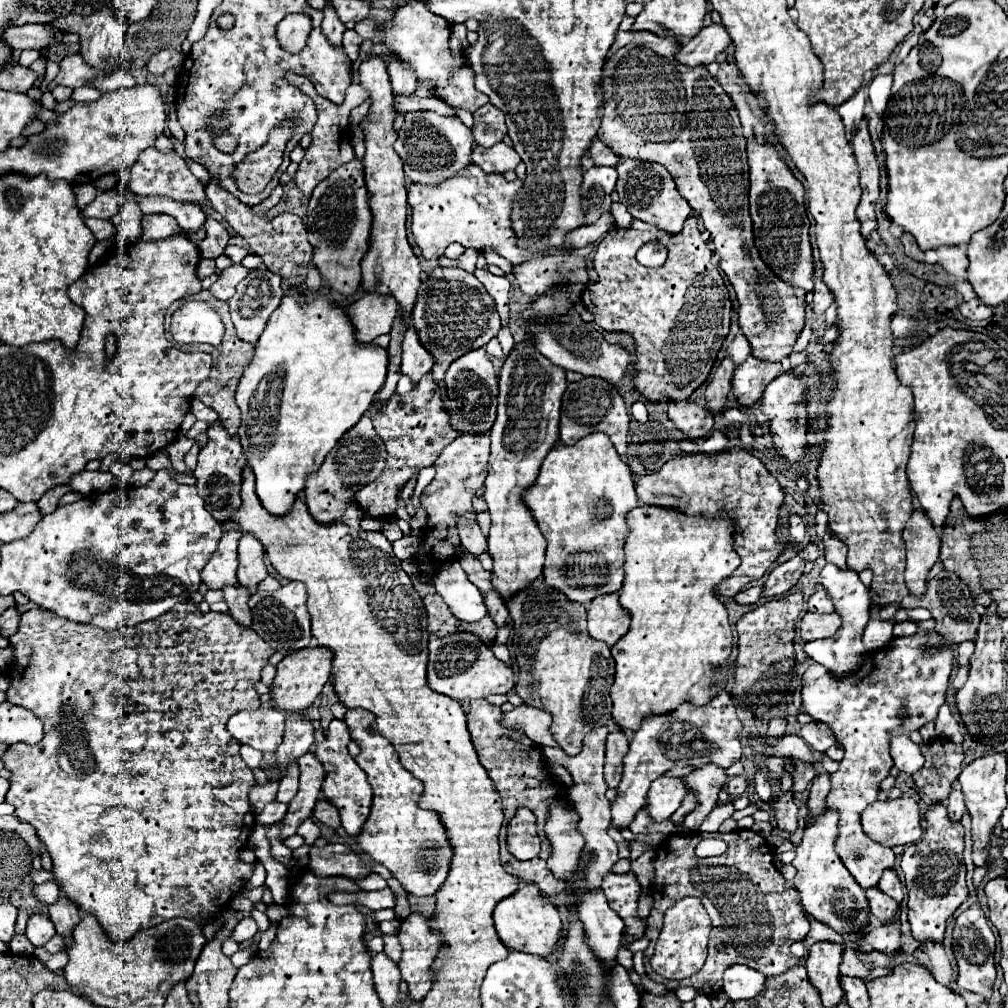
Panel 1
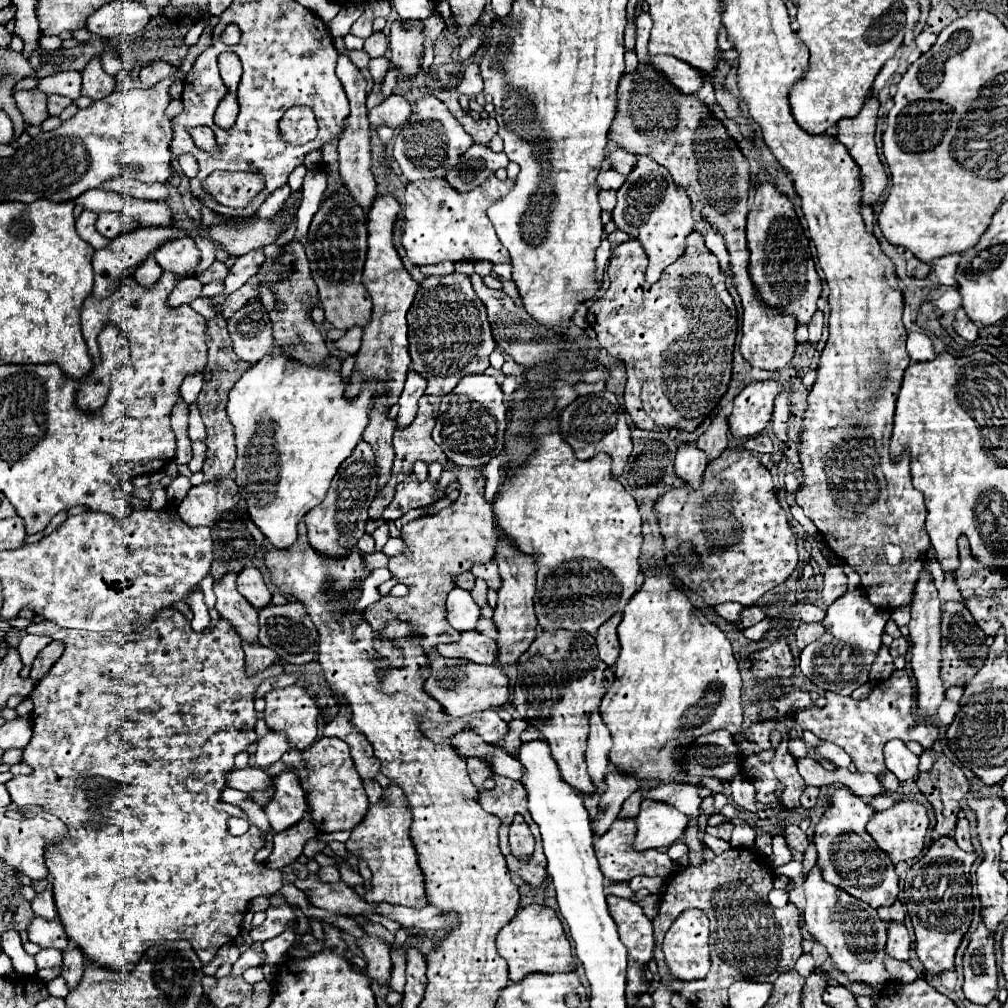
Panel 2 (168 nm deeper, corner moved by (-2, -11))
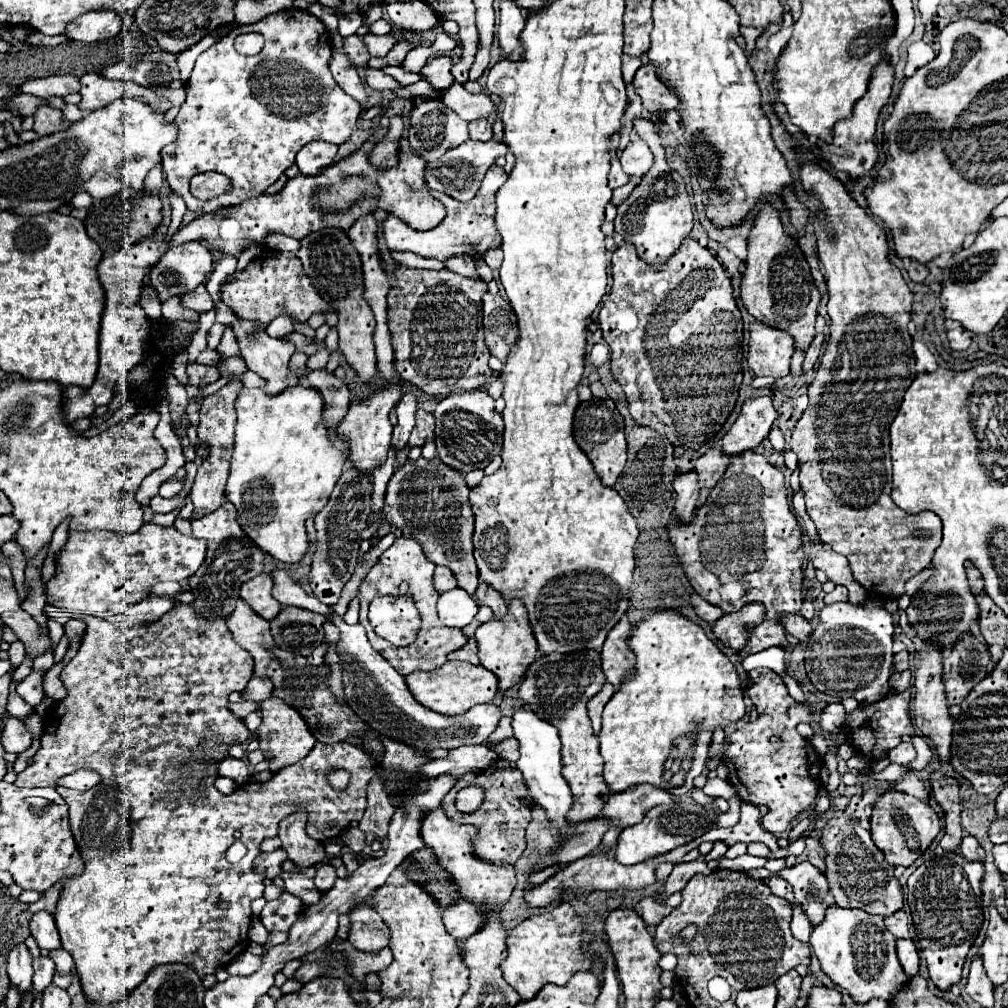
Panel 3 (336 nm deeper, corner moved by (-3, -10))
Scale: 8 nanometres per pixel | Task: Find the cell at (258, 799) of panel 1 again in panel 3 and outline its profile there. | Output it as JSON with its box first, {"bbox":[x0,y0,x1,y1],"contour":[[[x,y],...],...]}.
{"bbox":[219,756,249,784],"contour":[[[225,756],[219,764],[219,774],[221,776],[227,776],[227,778],[233,778],[235,784],[241,784],[241,782],[247,782],[249,780],[249,766],[245,760],[237,760],[233,756]]]}

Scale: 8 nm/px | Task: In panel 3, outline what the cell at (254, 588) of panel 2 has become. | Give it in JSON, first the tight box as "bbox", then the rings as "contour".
{"bbox":[241,572,281,620],"contour":[[[265,572],[241,586],[241,598],[255,610],[255,614],[259,614],[265,620],[273,620],[281,612],[281,604],[277,604],[275,598],[271,598],[271,586],[273,582]]]}

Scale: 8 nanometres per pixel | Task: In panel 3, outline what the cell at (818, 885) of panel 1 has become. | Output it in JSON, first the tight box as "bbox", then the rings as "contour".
{"bbox":[809,906,909,1004],"contour":[[[831,906],[825,920],[813,928],[809,944],[821,964],[821,970],[833,984],[845,988],[855,1004],[865,1004],[873,998],[891,1000],[909,980],[895,952],[895,936],[885,928],[881,916]]]}

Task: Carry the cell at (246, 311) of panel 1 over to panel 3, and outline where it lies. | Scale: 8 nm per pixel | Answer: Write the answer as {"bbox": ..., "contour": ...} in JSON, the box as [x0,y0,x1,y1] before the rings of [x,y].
{"bbox":[231,318,299,394],"contour":[[[235,318],[231,328],[233,328],[235,336],[237,336],[237,342],[239,342],[239,348],[241,348],[241,354],[245,358],[247,368],[257,372],[265,380],[265,388],[263,390],[267,394],[281,394],[281,390],[285,390],[289,386],[295,386],[299,382],[299,376],[289,370],[289,358],[295,352],[295,344],[293,342],[283,340],[283,338],[281,340],[269,338],[265,328],[261,328],[261,324],[249,322],[249,320]]]}

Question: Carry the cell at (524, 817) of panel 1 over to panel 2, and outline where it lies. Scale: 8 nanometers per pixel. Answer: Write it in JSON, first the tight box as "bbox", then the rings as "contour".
{"bbox":[510,815,534,861],"contour":[[[516,815],[510,827],[510,851],[518,861],[528,861],[534,851],[534,837],[522,815]]]}

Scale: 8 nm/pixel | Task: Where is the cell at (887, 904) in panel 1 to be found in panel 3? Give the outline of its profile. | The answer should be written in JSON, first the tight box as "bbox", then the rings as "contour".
{"bbox":[897,940,919,978],"contour":[[[897,940],[897,956],[907,976],[913,978],[919,972],[919,954],[913,940]]]}

